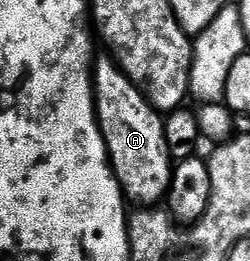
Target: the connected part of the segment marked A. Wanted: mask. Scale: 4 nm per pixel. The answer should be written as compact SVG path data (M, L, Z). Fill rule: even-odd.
M99 59L94 65L94 107L98 109L98 125L114 177L131 205L161 205L167 199L175 169L164 138L163 117L113 59L105 59Z

